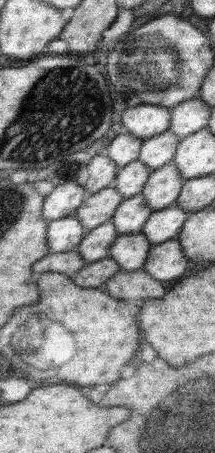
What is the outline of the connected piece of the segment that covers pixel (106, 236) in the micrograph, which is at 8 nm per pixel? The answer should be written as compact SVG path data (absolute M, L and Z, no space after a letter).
M112 220L85 232L76 251L87 261L92 263L109 257L111 245L120 234L115 229Z

